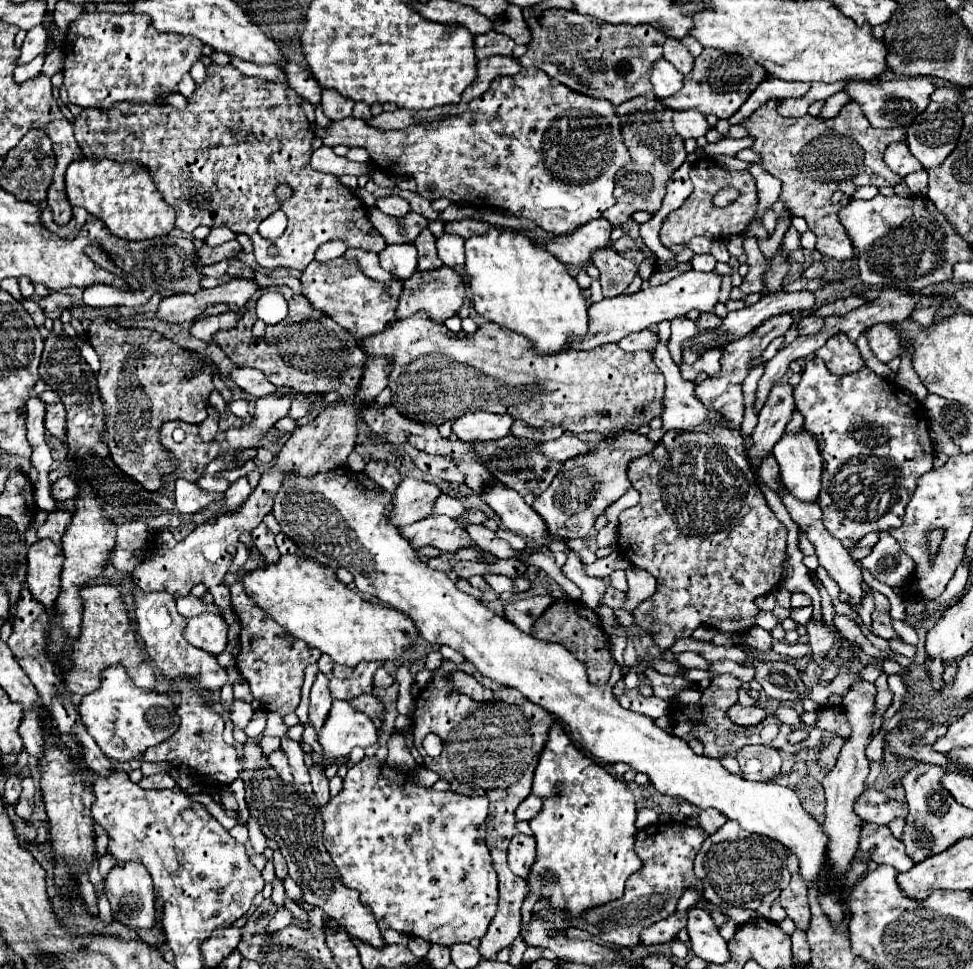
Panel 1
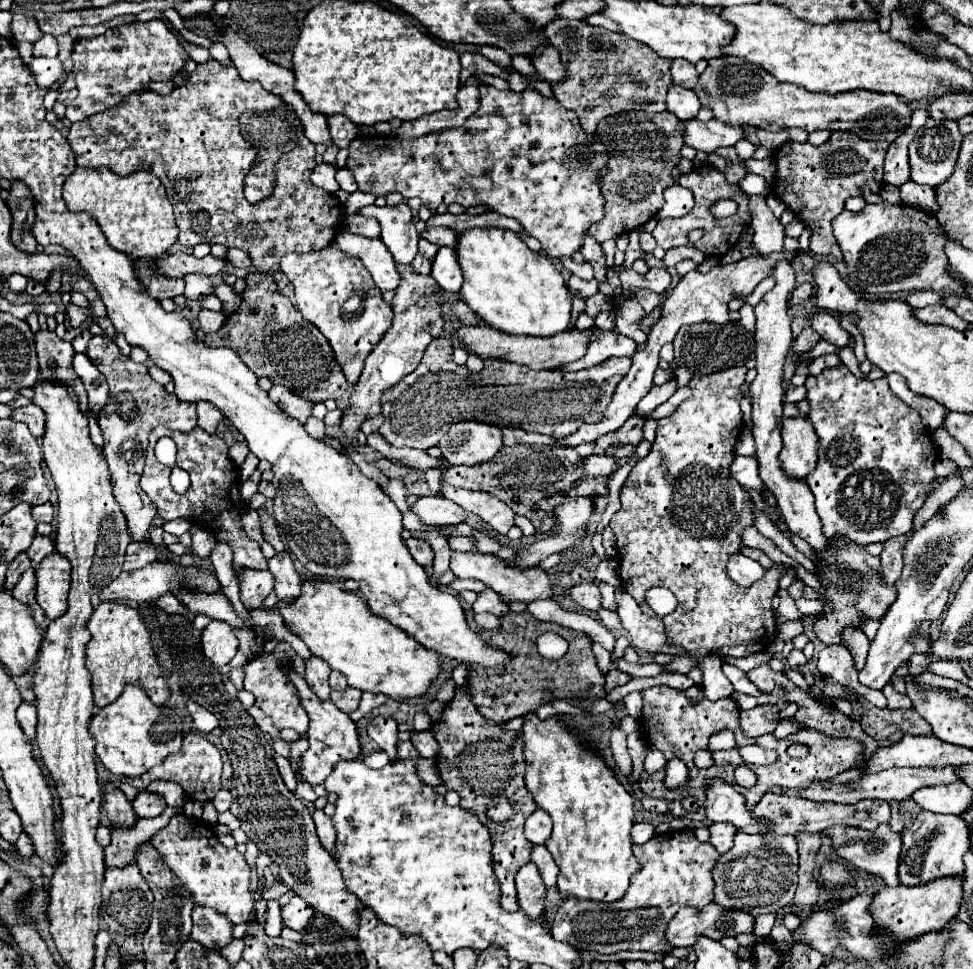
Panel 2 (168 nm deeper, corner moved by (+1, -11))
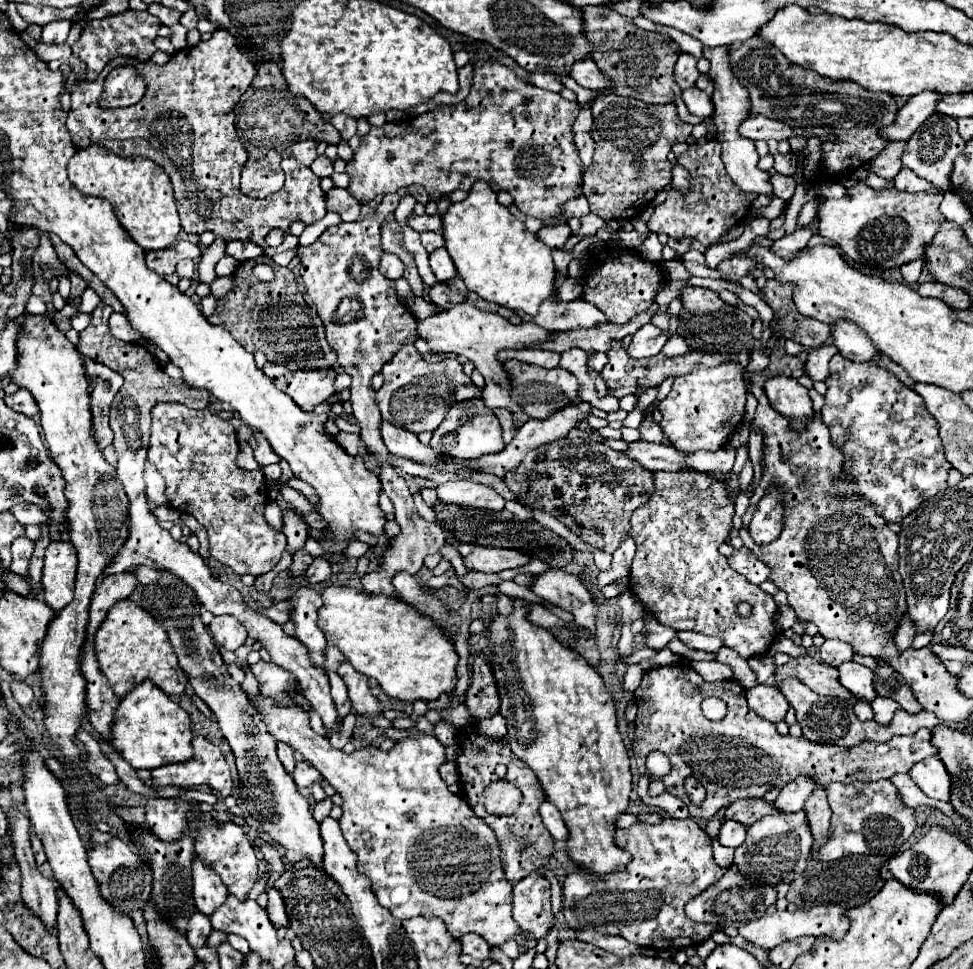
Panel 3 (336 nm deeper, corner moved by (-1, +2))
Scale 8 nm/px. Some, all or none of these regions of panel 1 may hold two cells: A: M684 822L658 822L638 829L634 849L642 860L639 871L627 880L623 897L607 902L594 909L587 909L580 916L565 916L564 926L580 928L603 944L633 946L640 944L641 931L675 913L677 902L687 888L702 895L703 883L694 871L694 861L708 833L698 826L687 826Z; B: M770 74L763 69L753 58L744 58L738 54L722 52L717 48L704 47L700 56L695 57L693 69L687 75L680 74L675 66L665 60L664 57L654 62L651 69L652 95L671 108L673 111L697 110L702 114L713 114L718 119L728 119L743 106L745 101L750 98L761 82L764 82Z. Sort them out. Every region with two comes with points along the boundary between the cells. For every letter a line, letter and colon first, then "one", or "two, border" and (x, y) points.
A: one
B: two, border (685, 75), (682, 87), (678, 91), (660, 99)

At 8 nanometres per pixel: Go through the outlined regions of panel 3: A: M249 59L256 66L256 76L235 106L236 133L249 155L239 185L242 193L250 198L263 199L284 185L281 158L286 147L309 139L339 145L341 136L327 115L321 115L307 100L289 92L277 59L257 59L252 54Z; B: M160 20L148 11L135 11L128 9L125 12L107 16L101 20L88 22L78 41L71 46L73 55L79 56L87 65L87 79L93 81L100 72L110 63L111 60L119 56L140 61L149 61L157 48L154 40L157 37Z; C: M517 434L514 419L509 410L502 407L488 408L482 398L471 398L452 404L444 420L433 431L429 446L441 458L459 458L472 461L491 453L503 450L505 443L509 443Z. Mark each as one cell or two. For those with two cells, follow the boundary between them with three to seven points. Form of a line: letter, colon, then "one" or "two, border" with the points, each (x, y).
A: one
B: one
C: two, border (493, 409), (493, 413), (502, 430), (502, 439), (505, 442)

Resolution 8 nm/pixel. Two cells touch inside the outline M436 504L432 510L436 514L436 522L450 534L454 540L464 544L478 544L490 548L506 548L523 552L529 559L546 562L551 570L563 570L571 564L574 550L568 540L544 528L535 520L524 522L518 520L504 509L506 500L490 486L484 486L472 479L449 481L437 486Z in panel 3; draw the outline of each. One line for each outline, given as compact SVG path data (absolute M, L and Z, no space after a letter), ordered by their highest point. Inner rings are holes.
M472 479L449 481L437 487L438 499L449 504L497 511L504 509L506 502L494 488Z
M439 499L432 506L432 510L436 514L436 522L443 528L444 533L447 532L454 540L458 540L460 543L520 551L527 555L529 559L538 558L538 560L546 562L551 570L563 570L573 560L574 550L572 545L563 536L544 528L535 520L532 520L532 522L518 520L508 510L492 511L470 508L458 504L449 504L449 502L443 502Z

